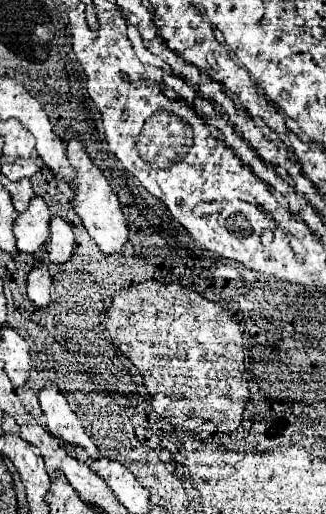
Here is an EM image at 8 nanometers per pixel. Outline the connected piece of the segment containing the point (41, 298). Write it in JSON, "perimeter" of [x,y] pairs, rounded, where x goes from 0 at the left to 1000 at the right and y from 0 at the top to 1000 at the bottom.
{"perimeter":[[[120,512],[83,535],[83,574],[89,574],[89,586],[107,597],[138,597],[150,589],[150,582],[156,582],[150,562],[156,562],[150,523],[144,523],[138,512]]]}

